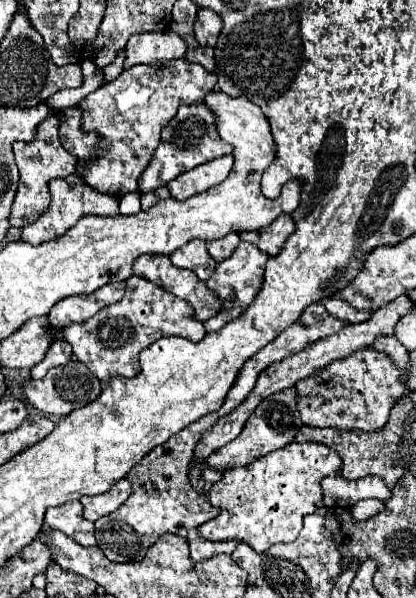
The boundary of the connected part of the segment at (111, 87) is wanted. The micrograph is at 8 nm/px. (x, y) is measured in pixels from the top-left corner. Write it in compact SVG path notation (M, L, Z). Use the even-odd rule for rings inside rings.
M176 58L156 64L138 64L88 94L78 104L82 108L82 126L102 136L102 156L82 170L84 180L104 194L136 192L136 180L160 144L160 132L168 120L176 116L182 104L198 104L204 100L202 96L210 94L214 88L214 72L206 72L198 64Z

